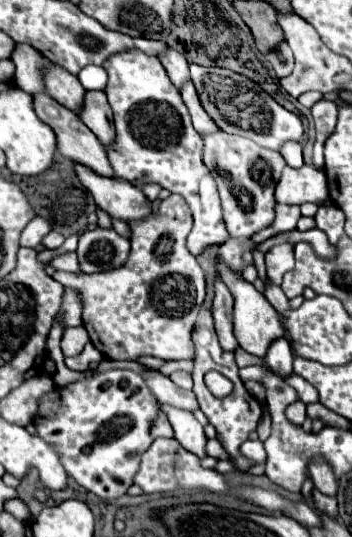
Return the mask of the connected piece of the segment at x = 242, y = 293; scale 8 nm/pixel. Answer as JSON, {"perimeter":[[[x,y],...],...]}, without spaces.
{"perimeter":[[[217,262],[217,270],[219,270],[221,278],[225,280],[225,284],[229,286],[231,294],[235,296],[233,334],[235,334],[239,346],[241,346],[245,352],[249,352],[249,354],[253,354],[253,356],[257,356],[257,358],[265,358],[265,354],[267,354],[271,342],[275,342],[277,338],[283,338],[283,334],[285,334],[285,330],[283,330],[283,326],[281,326],[281,322],[279,322],[279,314],[273,310],[273,306],[269,306],[267,298],[265,298],[261,292],[255,290],[253,284],[245,282],[239,274],[233,274],[223,262]]]}

